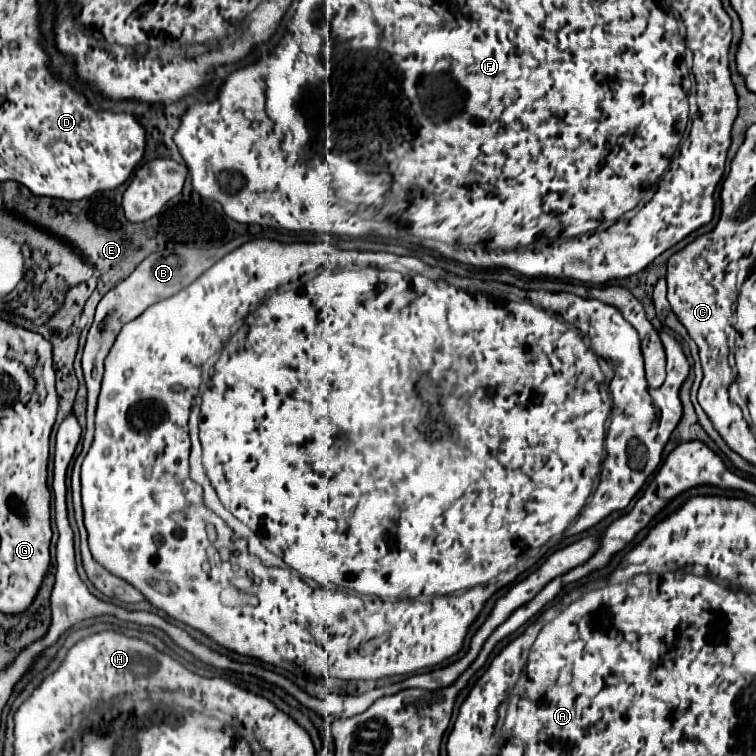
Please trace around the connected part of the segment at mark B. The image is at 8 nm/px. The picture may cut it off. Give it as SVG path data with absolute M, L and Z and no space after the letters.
M225 244L219 248L207 248L207 250L197 250L197 248L177 248L171 252L153 252L149 254L125 280L121 280L115 288L111 288L99 302L93 326L87 334L87 342L83 348L83 358L81 358L81 368L87 384L87 430L93 424L93 414L97 406L97 396L99 396L99 386L103 378L103 360L107 358L117 334L121 332L125 322L135 320L139 314L143 314L151 304L165 300L185 286L189 286L195 278L199 278L207 268L211 268L219 258L223 258L227 252L233 250L233 244Z

